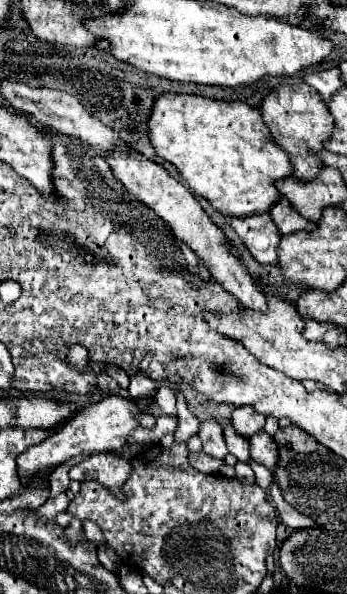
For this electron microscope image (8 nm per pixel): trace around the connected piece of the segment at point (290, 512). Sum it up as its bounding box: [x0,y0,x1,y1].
[269,481,315,529]

